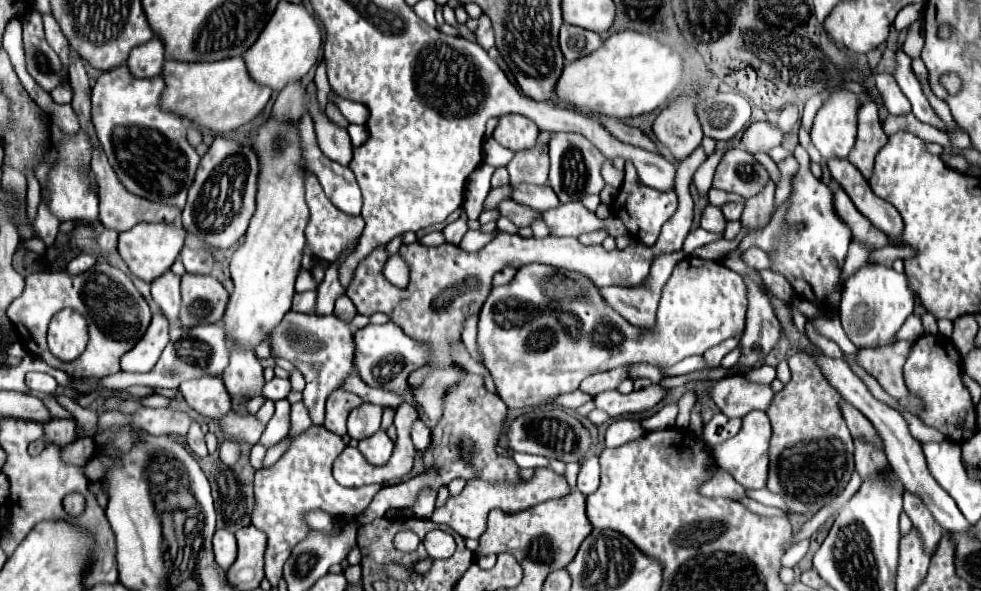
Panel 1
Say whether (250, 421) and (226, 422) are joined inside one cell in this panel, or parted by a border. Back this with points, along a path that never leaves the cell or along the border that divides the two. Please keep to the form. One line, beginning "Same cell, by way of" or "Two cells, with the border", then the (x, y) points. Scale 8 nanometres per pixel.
Same cell, by way of (238, 422)

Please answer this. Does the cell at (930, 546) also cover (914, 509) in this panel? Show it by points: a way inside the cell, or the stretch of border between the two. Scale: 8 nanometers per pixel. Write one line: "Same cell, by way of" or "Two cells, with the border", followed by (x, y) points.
Same cell, by way of (923, 528)

